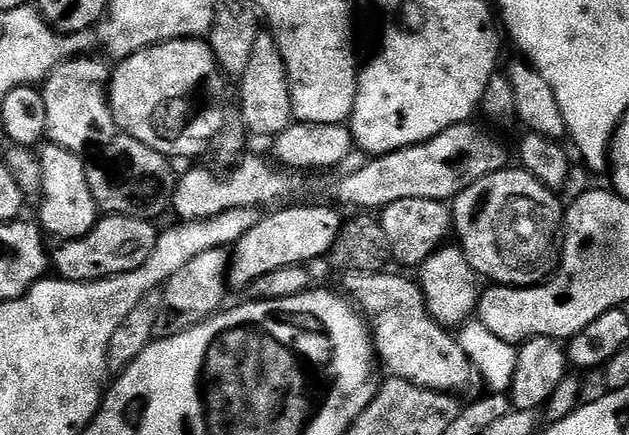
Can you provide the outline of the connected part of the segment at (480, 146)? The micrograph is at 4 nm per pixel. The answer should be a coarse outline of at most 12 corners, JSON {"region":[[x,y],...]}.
{"region":[[475,123],[369,159],[336,196],[356,210],[451,202],[509,167]]}

